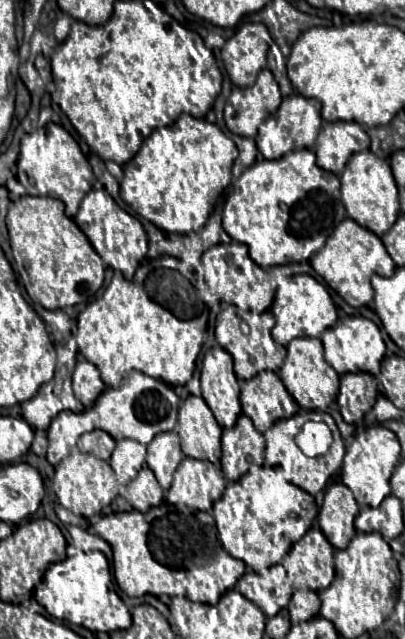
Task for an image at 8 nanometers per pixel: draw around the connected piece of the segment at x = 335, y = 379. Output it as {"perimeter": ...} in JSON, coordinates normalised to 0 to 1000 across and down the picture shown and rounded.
{"perimeter":[[[743,527],[723,531],[709,540],[709,559],[689,581],[694,596],[704,599],[709,612],[723,618],[733,634],[753,643],[802,643],[832,621],[837,606],[837,587],[827,577],[802,565],[798,559],[798,537],[773,527]]]}

